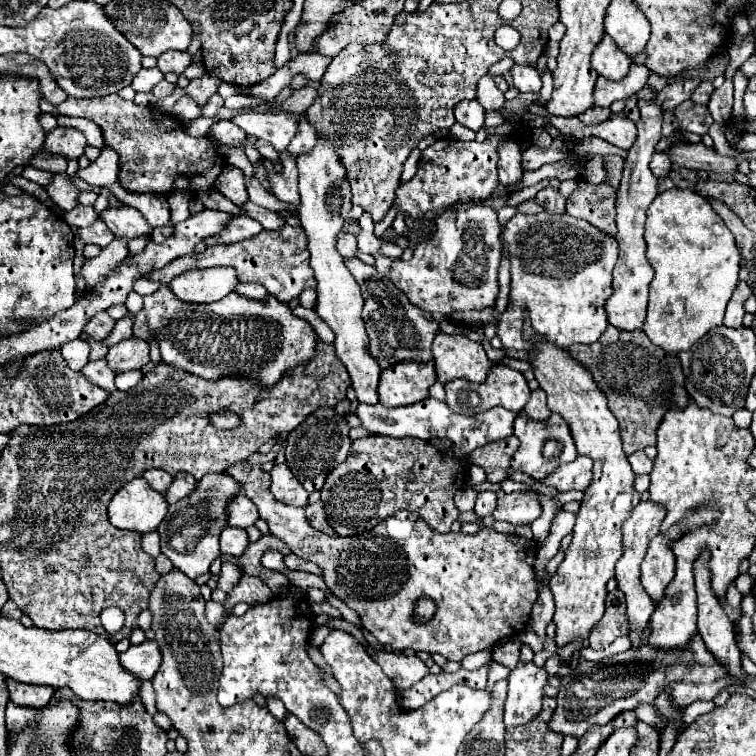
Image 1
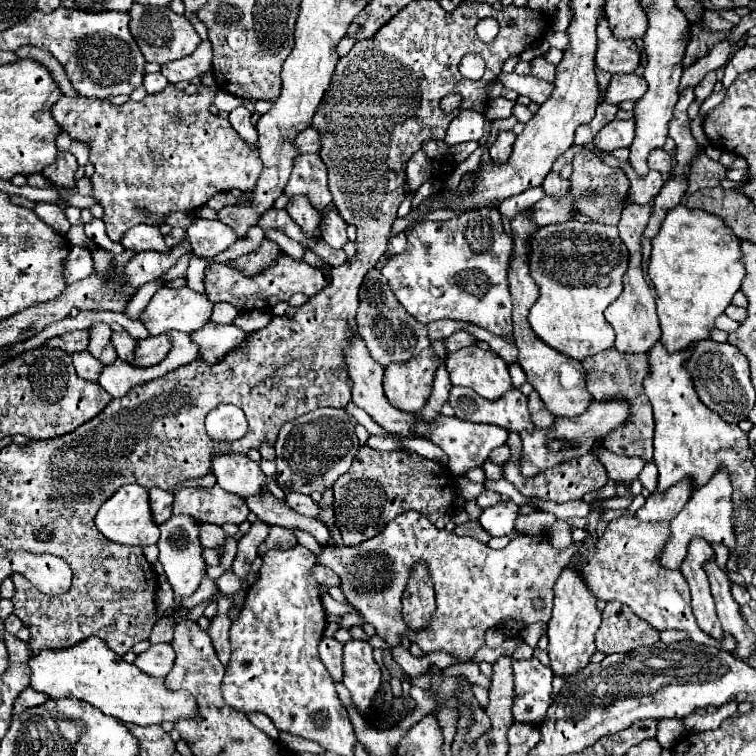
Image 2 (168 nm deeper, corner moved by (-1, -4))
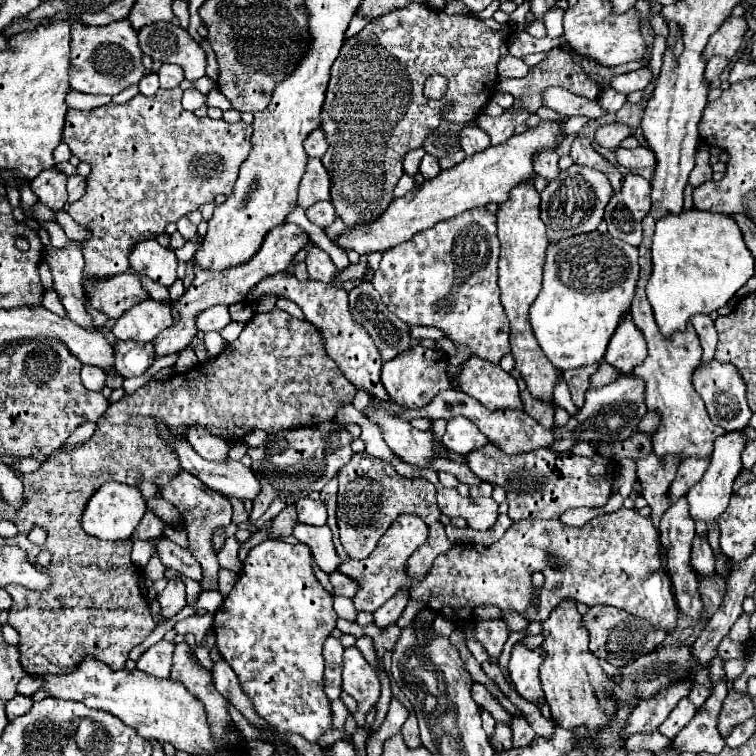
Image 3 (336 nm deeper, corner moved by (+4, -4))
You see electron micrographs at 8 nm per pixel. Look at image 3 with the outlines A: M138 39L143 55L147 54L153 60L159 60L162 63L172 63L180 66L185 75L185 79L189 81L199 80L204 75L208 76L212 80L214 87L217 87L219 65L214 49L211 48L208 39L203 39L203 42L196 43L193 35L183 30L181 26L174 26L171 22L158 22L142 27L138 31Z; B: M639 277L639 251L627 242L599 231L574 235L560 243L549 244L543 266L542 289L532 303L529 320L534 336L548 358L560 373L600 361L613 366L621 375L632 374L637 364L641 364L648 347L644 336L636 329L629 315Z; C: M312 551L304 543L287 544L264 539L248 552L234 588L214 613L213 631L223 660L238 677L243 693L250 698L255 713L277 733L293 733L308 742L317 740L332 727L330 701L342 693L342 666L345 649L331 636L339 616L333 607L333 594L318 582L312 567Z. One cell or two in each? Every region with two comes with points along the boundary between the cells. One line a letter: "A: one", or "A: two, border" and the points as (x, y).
A: two, border (200, 43), (199, 46), (206, 58), (205, 74)
B: two, border (628, 315), (626, 314), (620, 320), (609, 339), (602, 356), (603, 360)
C: two, border (330, 636), (325, 640), (322, 647), (324, 661), (322, 688), (323, 692), (331, 700)

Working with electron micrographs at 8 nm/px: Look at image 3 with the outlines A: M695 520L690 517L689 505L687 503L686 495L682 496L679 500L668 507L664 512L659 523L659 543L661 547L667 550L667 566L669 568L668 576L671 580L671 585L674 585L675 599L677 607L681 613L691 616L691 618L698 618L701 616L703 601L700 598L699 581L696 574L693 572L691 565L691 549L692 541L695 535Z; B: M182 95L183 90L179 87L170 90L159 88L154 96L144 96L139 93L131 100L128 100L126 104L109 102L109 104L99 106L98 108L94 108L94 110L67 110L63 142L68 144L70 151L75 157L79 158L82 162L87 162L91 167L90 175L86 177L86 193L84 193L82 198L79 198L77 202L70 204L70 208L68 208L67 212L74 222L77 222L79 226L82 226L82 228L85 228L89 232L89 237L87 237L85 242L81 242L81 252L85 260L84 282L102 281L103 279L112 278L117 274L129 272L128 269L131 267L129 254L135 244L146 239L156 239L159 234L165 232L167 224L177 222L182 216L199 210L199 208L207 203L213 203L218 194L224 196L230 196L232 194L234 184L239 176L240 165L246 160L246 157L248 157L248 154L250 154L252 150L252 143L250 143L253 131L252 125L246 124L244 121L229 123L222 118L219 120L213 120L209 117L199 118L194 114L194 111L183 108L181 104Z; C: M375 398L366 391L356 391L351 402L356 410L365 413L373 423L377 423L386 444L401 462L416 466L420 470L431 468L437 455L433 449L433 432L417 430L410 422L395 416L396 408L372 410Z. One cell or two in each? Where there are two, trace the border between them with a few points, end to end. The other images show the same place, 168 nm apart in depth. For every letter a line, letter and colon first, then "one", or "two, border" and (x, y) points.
A: one
B: one
C: one

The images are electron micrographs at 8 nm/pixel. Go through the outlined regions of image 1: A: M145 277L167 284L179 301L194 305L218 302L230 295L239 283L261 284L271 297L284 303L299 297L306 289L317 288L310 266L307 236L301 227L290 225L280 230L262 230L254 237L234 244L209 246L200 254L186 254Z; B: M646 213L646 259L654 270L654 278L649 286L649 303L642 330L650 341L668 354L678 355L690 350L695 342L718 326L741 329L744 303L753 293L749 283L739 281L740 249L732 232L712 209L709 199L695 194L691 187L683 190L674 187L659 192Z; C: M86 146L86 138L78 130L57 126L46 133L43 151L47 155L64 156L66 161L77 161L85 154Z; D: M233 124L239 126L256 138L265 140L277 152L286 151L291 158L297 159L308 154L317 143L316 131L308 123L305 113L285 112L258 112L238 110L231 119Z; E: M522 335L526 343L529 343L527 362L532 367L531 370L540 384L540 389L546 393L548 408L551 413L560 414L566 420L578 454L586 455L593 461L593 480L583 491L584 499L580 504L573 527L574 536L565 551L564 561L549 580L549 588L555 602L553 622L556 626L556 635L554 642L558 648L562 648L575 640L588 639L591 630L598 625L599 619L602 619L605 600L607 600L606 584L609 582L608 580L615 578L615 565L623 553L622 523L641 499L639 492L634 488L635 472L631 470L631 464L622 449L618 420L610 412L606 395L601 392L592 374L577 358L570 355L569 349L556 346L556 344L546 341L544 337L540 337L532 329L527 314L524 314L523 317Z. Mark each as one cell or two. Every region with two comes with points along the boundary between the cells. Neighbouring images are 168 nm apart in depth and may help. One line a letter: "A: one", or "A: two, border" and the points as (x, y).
A: two, border (238, 283), (230, 266), (213, 266), (187, 270), (167, 285)
B: two, border (738, 280), (725, 307), (723, 324)
C: one
D: two, border (297, 113), (298, 130), (285, 146), (285, 150)
E: one

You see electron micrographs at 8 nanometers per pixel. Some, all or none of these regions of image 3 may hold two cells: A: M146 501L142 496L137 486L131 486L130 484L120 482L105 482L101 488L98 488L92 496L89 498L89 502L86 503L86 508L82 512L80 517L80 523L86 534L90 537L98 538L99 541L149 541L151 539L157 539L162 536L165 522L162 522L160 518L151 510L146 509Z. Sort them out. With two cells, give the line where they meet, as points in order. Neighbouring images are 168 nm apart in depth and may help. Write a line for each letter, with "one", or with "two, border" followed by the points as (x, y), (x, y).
A: two, border (147, 510), (142, 515), (129, 540)

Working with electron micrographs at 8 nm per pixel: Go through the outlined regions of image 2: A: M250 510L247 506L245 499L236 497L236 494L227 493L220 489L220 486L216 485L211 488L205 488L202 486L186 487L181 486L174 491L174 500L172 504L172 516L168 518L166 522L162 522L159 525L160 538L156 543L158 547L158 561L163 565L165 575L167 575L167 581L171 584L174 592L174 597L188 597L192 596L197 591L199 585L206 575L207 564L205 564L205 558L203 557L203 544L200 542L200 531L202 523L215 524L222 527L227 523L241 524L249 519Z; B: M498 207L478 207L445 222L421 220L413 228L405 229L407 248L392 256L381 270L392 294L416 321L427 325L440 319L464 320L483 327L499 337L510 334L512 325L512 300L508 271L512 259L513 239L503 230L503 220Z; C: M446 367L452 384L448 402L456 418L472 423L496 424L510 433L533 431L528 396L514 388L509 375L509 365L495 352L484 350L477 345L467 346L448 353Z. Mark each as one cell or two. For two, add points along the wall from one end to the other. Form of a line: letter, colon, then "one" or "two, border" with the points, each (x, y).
A: two, border (172, 515), (178, 513), (190, 514), (201, 523)
B: one
C: two, border (452, 386), (471, 387), (480, 396), (489, 400), (493, 400), (508, 389), (513, 388)

